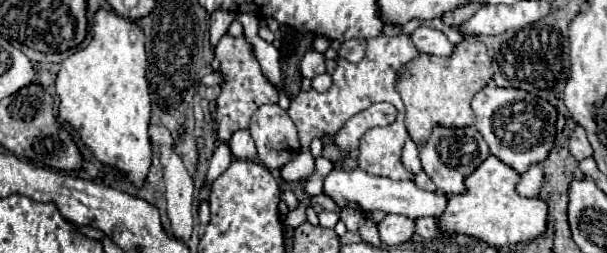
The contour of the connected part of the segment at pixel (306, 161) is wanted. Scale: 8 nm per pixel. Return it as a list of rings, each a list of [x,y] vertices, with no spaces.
[[[297,153],[281,167],[281,177],[287,183],[307,183],[315,173],[315,159],[311,153]]]

